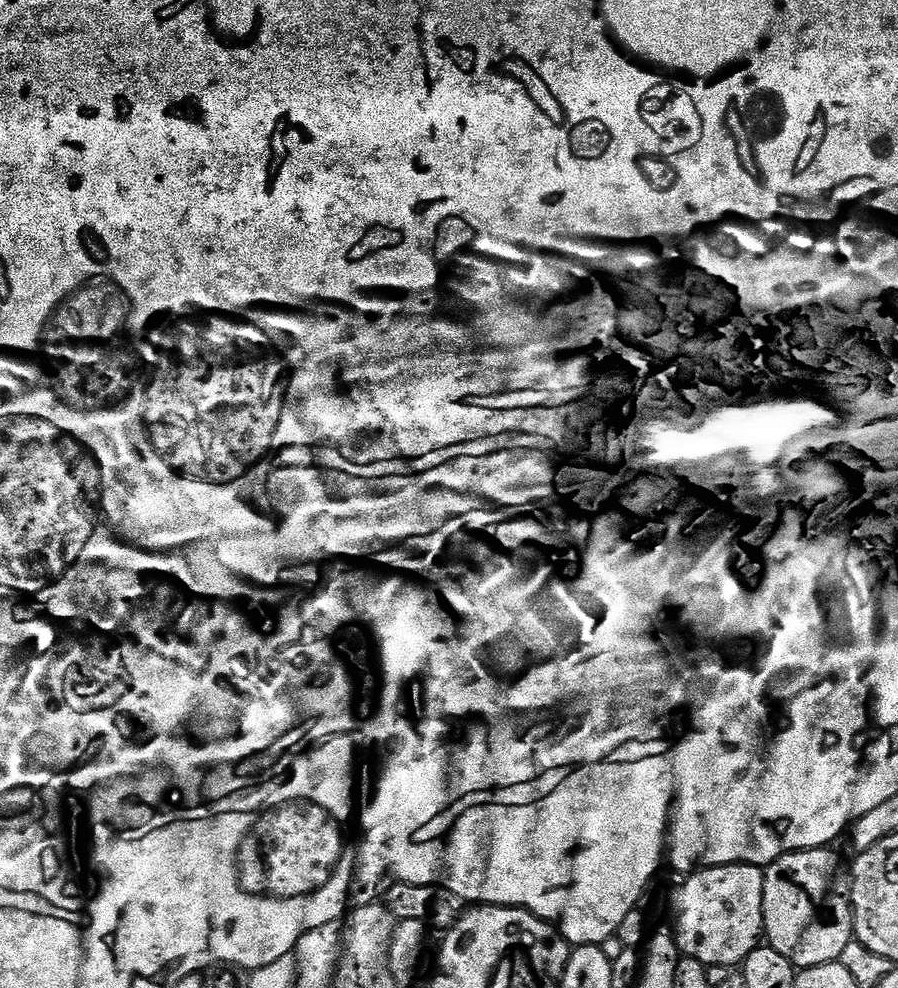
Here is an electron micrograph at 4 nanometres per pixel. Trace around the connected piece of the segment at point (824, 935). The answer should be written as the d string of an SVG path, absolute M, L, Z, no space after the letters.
M828 848L788 852L764 868L764 936L797 969L835 964L854 938L852 902L836 889L836 860Z

